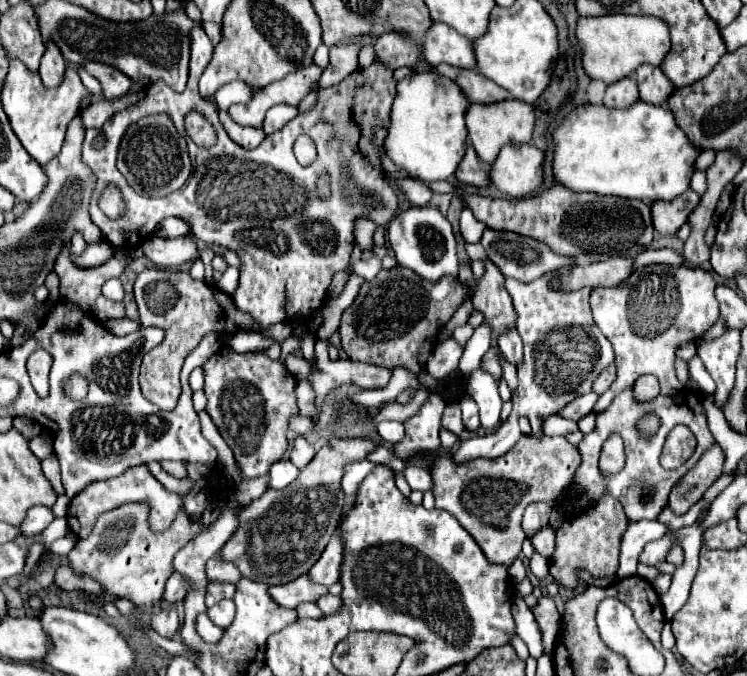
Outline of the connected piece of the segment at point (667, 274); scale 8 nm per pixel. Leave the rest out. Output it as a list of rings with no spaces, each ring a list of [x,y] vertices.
[[[660,264],[634,270],[624,284],[614,288],[592,290],[592,316],[604,336],[612,342],[618,368],[612,390],[598,398],[594,410],[606,410],[618,392],[634,388],[634,382],[644,374],[658,376],[662,394],[672,394],[676,388],[682,388],[674,372],[676,348],[682,342],[696,342],[718,320],[714,288],[716,280],[702,268]]]

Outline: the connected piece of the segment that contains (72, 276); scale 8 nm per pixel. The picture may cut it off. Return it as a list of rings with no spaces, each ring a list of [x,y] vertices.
[[[64,248],[54,268],[54,272],[60,276],[60,300],[76,302],[86,312],[92,312],[92,304],[100,296],[102,284],[114,276],[118,278],[124,272],[124,260],[126,256],[116,252],[108,264],[100,264],[96,268],[78,268],[68,260],[68,250]]]

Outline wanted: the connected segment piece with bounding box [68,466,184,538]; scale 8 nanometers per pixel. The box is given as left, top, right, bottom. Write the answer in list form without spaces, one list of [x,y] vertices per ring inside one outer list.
[[[136,466],[136,468],[128,468],[124,474],[116,476],[116,478],[108,478],[108,480],[96,480],[92,484],[88,484],[80,494],[76,494],[70,500],[68,506],[68,526],[70,530],[84,538],[90,536],[94,522],[100,514],[114,510],[122,504],[128,502],[144,502],[152,508],[152,532],[164,532],[166,528],[170,528],[170,524],[176,520],[176,516],[182,512],[184,508],[184,498],[178,494],[168,492],[148,470],[148,466]]]

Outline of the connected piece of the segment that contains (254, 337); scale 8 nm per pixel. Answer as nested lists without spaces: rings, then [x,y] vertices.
[[[237,332],[234,338],[230,338],[230,348],[234,352],[248,352],[248,350],[258,350],[258,348],[268,348],[276,342],[272,338],[265,338],[261,334],[252,332]]]

